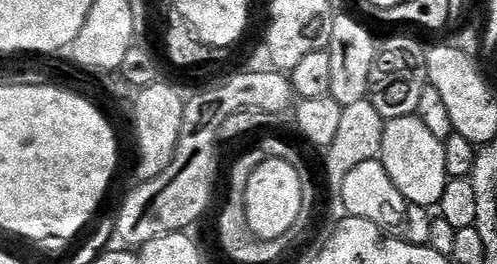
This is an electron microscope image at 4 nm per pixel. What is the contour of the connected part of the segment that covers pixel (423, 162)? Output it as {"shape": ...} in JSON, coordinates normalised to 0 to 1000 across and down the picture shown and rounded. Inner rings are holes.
{"shape":[[[843,439],[777,458],[763,606],[779,663],[787,663],[787,693],[803,708],[825,777],[885,780],[891,708],[899,708],[905,678],[895,598],[895,538],[875,527]]]}

